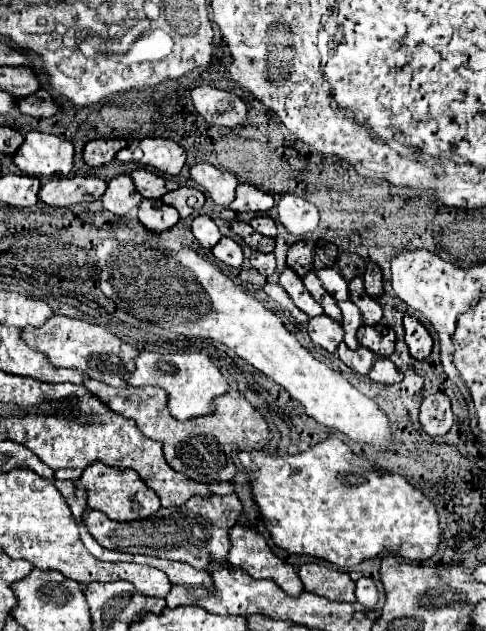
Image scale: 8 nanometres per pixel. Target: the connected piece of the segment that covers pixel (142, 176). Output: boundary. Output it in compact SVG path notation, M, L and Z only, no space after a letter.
M134 170L132 174L132 182L136 186L136 190L144 196L144 198L162 198L162 194L168 192L166 188L166 180L150 170Z

